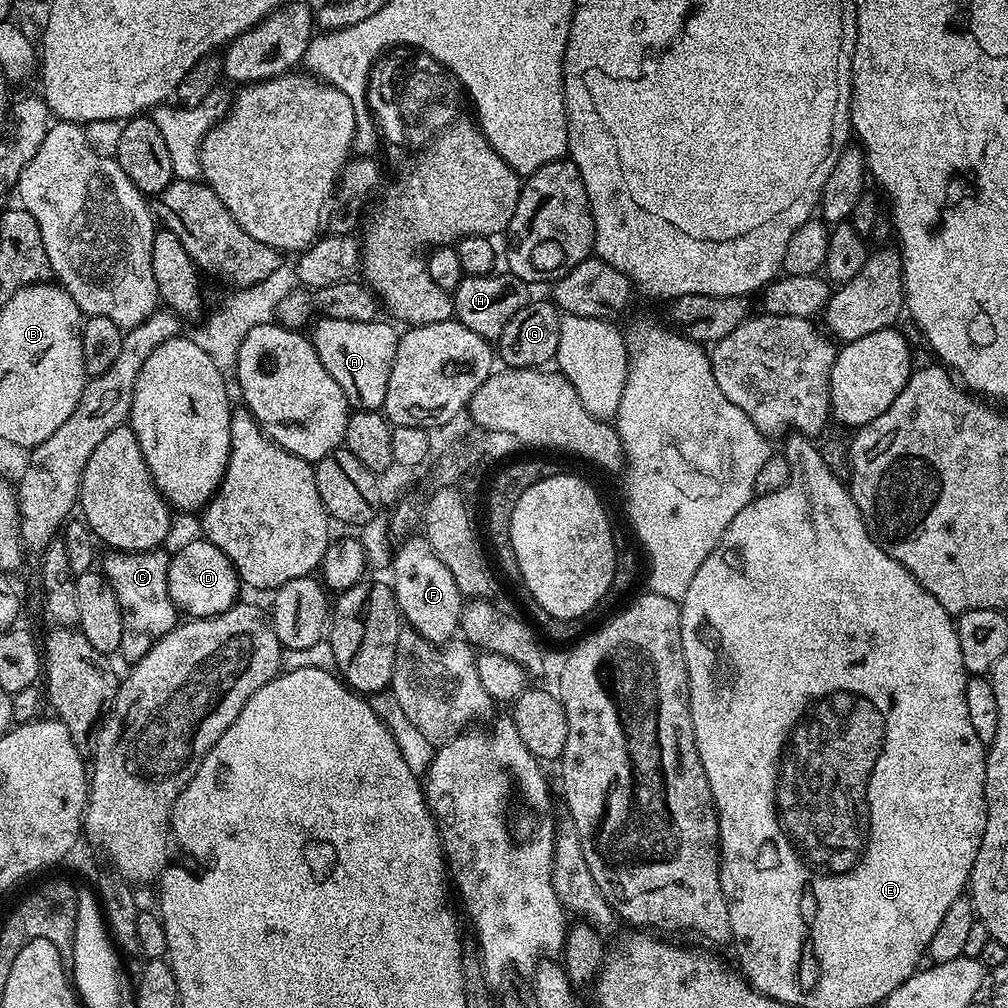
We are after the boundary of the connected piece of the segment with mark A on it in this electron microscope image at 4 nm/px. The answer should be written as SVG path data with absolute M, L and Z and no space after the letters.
M324 316L315 321L316 329L310 339L322 366L330 370L330 378L342 386L349 405L353 409L375 412L383 409L386 398L386 382L390 382L390 370L394 366L394 354L398 350L401 333L395 323L387 324L384 318L370 322L346 322Z

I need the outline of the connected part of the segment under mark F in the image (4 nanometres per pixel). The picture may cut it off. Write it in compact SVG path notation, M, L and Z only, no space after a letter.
M422 534L404 540L395 549L390 565L391 584L401 617L409 627L422 634L432 644L448 643L459 631L464 597L446 564L434 554L434 546Z

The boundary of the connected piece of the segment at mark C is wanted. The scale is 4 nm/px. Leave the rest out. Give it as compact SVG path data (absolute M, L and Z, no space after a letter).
M153 550L150 552L113 552L107 553L102 571L104 577L110 582L114 594L122 609L122 642L120 643L119 655L125 656L128 662L135 662L143 658L162 637L176 627L178 623L178 609L170 598L168 589L168 562L169 553L164 550Z

